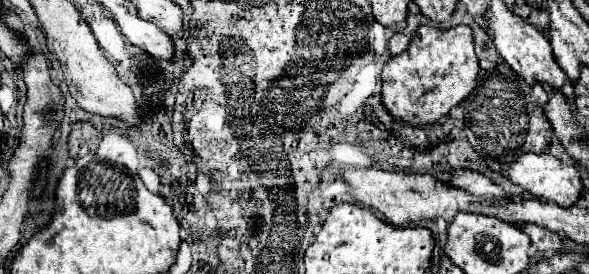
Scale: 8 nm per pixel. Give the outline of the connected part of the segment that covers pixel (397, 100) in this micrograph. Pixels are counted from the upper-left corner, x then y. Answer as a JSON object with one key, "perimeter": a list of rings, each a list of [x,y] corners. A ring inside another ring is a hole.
{"perimeter":[[[420,26],[418,36],[412,40],[408,50],[400,56],[392,56],[392,60],[384,64],[382,104],[394,118],[402,122],[412,126],[428,126],[438,122],[472,94],[478,72],[480,64],[474,52],[472,30],[468,26],[458,26],[446,32],[432,26]]]}

